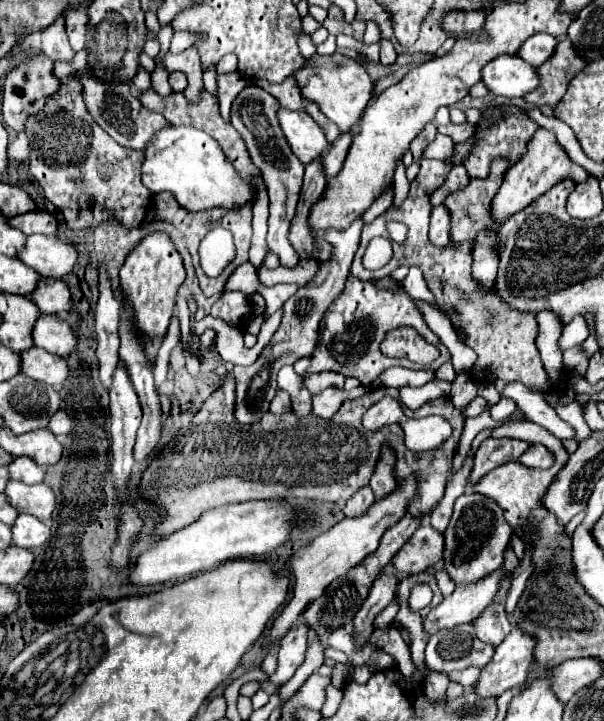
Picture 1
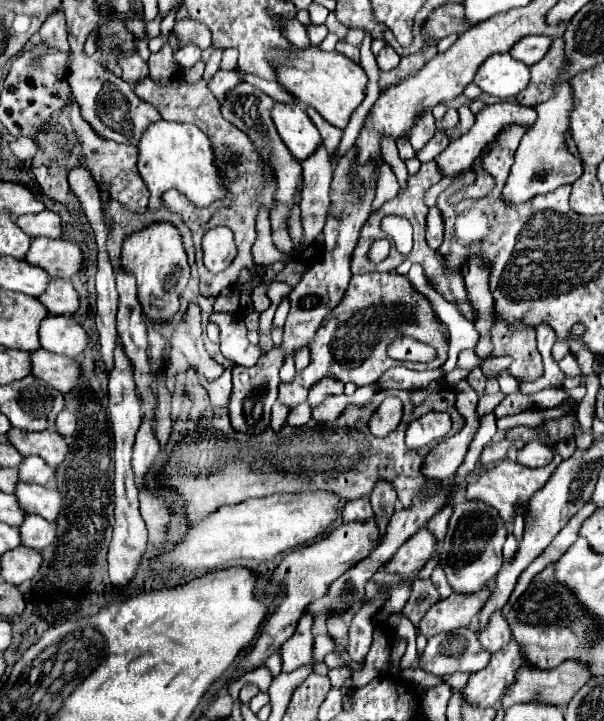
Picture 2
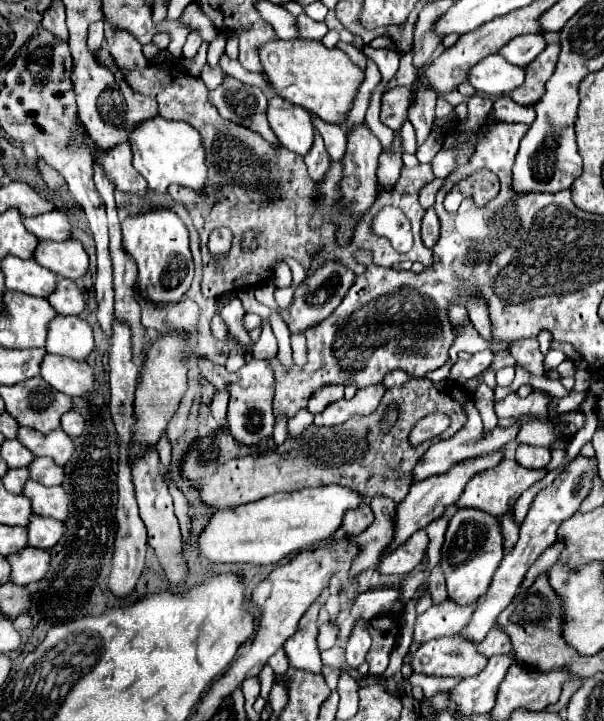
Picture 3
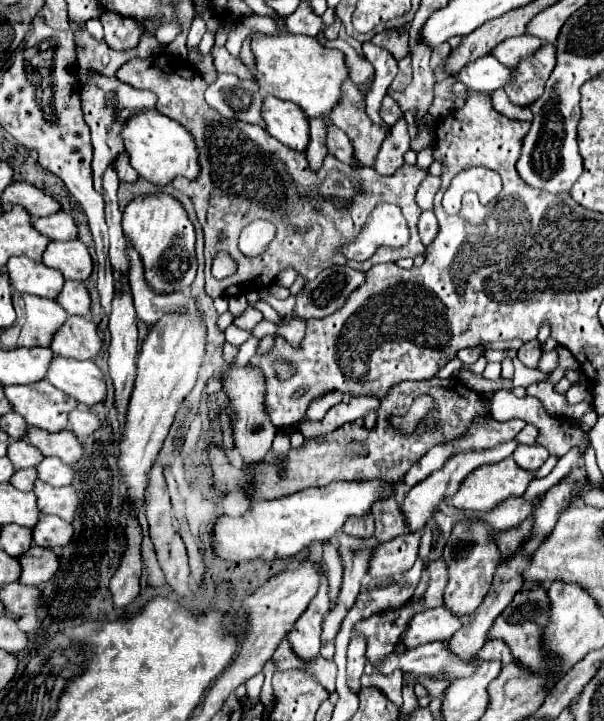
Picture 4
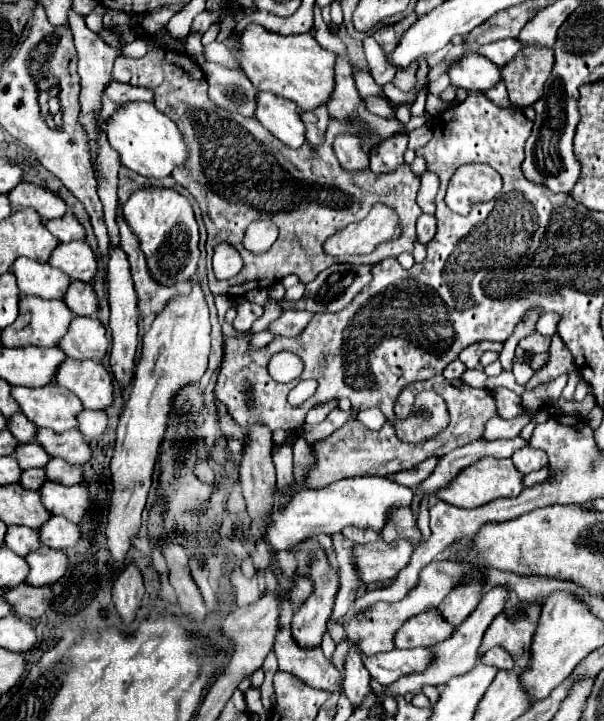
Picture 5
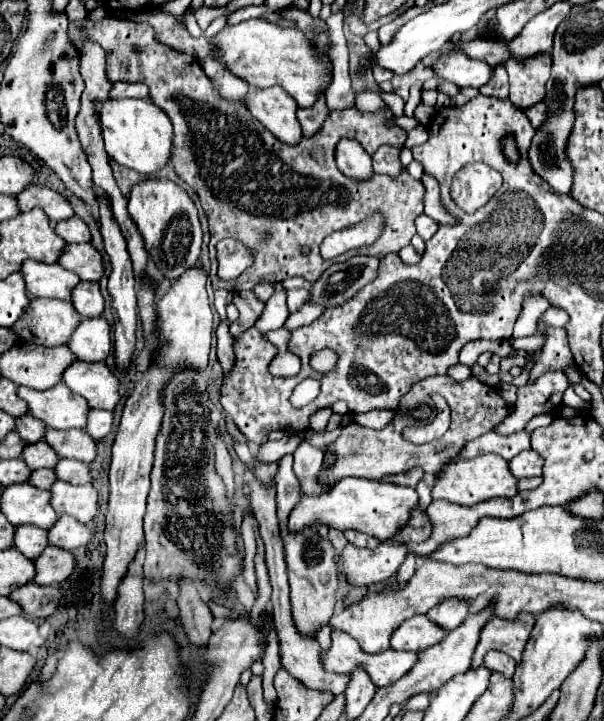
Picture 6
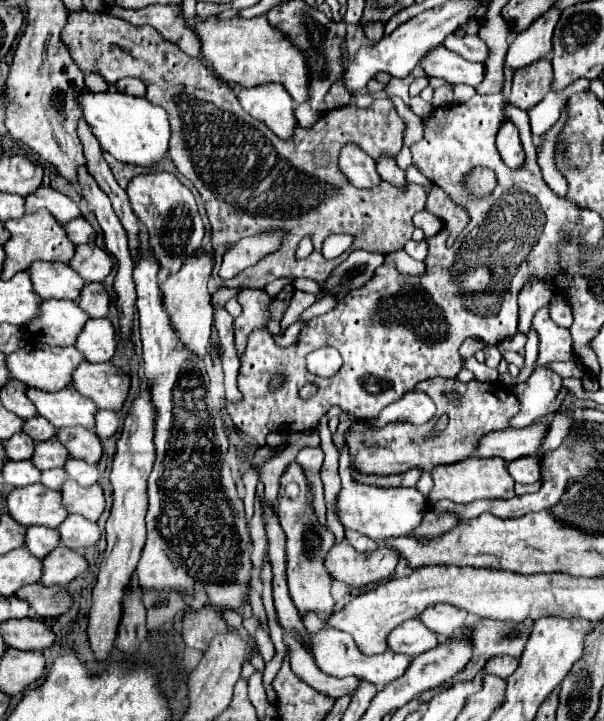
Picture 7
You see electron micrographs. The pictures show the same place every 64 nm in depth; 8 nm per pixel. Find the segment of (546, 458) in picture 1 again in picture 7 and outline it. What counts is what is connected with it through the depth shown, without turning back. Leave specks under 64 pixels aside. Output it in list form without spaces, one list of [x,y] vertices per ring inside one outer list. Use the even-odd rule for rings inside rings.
[[[522,456],[508,464],[508,472],[516,482],[530,484],[540,480],[540,458],[538,456]]]

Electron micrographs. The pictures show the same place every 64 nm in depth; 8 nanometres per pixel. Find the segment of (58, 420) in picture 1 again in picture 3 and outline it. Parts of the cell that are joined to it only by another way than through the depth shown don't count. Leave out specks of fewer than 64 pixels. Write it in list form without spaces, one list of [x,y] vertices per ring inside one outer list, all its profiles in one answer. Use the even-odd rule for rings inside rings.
[[[70,410],[70,412],[66,412],[66,414],[62,416],[60,428],[62,428],[70,438],[76,438],[76,436],[80,436],[82,430],[84,430],[84,418],[82,418],[78,412]]]

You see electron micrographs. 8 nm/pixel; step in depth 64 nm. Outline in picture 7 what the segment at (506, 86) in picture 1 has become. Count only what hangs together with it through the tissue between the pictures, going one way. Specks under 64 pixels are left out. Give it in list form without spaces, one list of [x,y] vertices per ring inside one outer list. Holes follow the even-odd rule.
[[[440,46],[432,48],[424,60],[422,68],[426,70],[428,76],[442,78],[450,84],[468,84],[468,86],[478,86],[484,80],[484,64],[482,62],[470,62],[464,60],[460,54]]]

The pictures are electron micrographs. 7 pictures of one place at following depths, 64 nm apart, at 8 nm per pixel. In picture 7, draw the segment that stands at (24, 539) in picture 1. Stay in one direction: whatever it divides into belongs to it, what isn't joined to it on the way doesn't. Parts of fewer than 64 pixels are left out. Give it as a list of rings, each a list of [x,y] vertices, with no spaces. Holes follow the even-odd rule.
[[[70,514],[64,524],[58,526],[60,544],[72,550],[84,550],[94,546],[100,538],[100,528],[96,522],[90,522],[78,514]]]

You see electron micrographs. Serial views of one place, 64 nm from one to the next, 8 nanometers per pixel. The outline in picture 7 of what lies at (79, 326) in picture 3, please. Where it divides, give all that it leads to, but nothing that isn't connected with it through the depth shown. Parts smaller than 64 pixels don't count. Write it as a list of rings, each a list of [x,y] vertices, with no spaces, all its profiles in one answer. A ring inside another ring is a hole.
[[[108,318],[88,320],[74,344],[88,362],[108,362],[116,350],[114,326]]]

